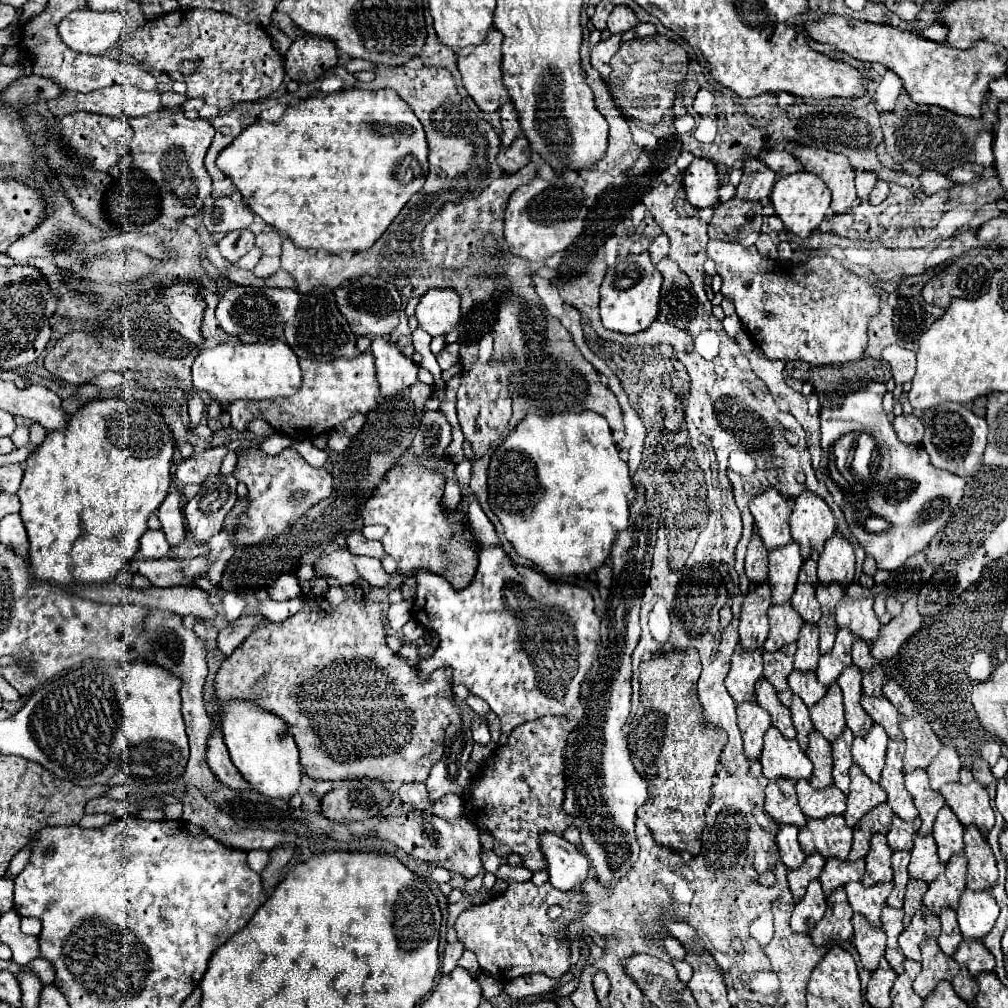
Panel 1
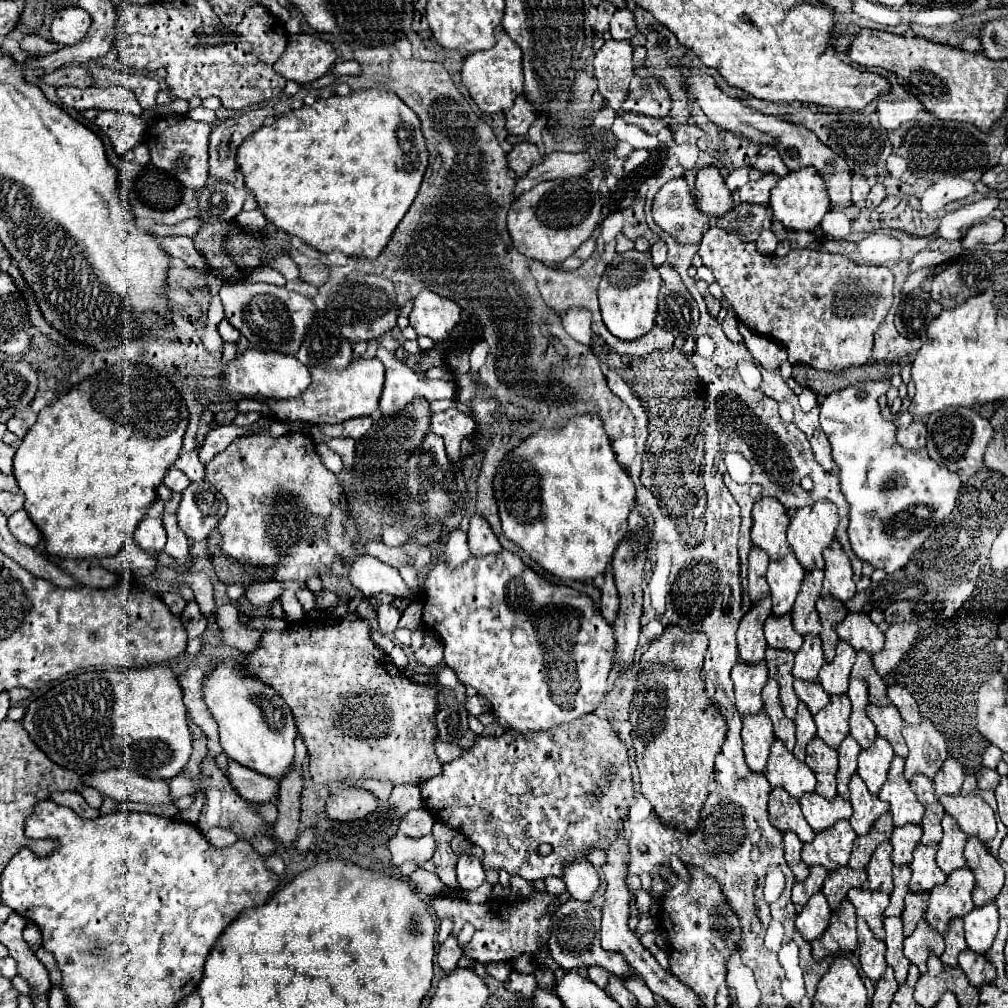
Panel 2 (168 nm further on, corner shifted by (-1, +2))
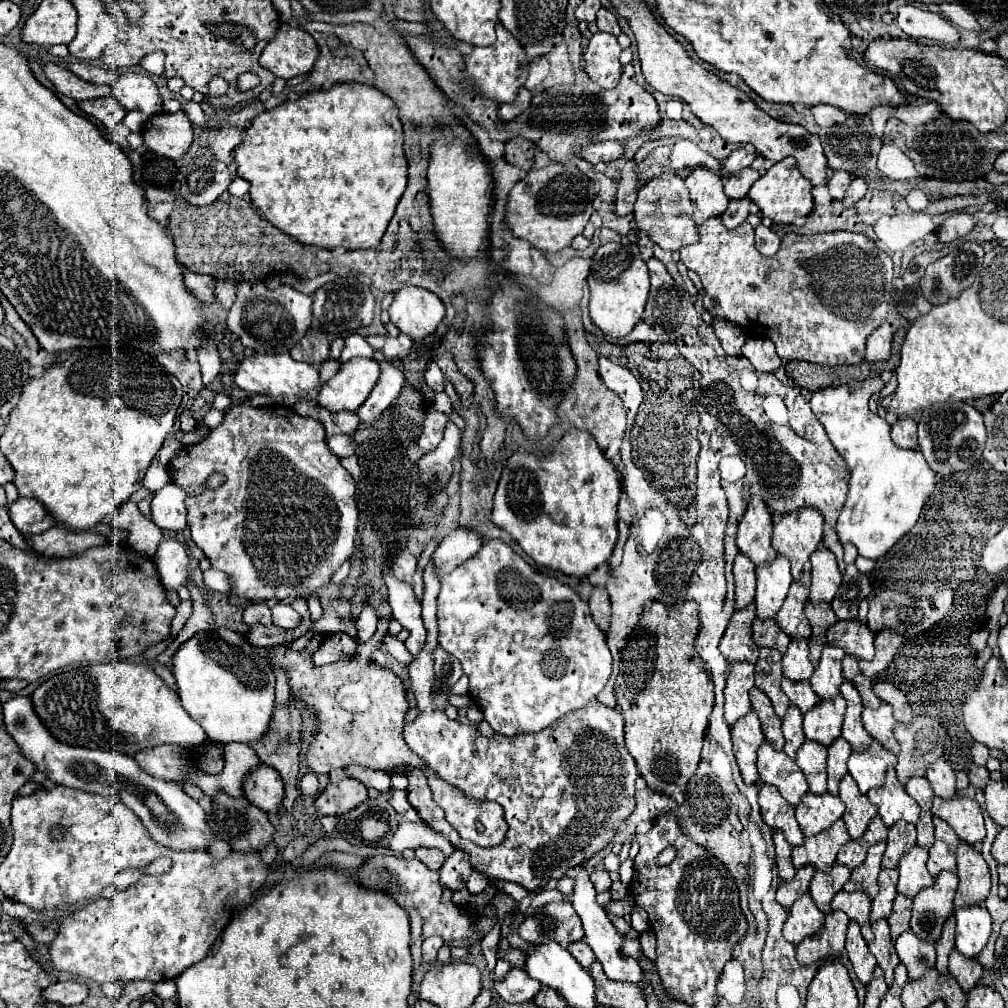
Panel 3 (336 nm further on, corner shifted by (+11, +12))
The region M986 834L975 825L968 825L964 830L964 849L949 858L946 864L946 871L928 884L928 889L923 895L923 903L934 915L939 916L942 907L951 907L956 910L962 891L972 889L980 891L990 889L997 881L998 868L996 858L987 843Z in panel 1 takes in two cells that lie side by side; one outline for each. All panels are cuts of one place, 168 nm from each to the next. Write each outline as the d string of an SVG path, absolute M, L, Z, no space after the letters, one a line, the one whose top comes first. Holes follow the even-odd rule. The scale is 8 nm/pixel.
M977 826L965 827L963 853L968 861L966 889L972 891L990 889L998 878L996 858L985 838L986 834Z
M963 852L950 857L946 871L928 884L922 899L925 907L937 916L942 907L956 910L962 891L966 889L967 872L968 861Z

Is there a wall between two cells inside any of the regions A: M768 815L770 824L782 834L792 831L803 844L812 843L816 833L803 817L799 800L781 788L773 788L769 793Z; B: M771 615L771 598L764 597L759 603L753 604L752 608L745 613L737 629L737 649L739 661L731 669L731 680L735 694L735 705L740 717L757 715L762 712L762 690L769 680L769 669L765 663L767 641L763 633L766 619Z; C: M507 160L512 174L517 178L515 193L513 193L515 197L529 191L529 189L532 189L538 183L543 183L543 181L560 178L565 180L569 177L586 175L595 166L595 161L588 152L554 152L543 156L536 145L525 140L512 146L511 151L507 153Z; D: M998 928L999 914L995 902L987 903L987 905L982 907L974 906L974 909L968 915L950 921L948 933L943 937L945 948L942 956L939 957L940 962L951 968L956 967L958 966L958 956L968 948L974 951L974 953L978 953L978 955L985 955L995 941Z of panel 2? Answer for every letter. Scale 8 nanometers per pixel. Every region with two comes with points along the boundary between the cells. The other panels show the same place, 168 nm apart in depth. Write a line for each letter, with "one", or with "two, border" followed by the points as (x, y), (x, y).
A: one
B: two, border (739, 660), (747, 663), (764, 661)
C: two, border (544, 156), (525, 176), (517, 179)
D: two, border (963, 918), (964, 939), (969, 947)

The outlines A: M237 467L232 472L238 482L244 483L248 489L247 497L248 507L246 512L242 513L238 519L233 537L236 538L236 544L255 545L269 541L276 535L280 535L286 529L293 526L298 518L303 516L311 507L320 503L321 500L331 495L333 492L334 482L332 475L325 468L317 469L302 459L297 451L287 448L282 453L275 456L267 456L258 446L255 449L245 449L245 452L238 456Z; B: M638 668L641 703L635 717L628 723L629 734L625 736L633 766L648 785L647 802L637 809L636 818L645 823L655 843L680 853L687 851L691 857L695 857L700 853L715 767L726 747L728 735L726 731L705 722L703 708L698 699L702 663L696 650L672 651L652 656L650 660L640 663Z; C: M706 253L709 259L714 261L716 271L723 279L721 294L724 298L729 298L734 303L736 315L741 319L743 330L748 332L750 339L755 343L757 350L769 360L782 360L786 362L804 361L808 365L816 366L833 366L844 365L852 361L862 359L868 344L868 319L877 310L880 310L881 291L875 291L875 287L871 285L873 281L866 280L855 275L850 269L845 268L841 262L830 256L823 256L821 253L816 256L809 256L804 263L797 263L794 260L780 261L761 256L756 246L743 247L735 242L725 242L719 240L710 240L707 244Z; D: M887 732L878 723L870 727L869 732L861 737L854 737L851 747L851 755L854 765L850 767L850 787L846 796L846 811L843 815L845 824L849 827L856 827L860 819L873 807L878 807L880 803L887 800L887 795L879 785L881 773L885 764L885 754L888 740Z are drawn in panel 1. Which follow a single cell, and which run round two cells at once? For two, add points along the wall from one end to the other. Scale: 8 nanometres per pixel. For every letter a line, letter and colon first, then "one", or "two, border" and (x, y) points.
A: one
B: one
C: one
D: two, border (854, 764), (856, 763), (872, 780), (877, 782)

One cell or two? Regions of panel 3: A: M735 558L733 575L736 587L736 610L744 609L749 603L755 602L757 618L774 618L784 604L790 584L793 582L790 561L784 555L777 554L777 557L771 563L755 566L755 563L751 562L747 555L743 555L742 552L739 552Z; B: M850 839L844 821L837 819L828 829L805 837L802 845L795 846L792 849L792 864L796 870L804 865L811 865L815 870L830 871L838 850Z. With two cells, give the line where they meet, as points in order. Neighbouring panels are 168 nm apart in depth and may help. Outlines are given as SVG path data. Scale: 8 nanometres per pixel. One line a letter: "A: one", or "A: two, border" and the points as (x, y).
A: two, border (756, 566), (754, 569), (755, 586), (753, 601)
B: one

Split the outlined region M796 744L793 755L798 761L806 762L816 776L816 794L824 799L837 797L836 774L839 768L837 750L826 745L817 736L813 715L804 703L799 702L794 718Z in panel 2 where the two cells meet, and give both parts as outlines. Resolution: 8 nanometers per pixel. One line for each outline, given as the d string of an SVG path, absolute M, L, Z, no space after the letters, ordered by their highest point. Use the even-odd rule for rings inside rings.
M802 702L798 704L794 724L796 724L796 744L793 755L798 761L805 762L807 745L817 737L817 726L812 713Z
M818 736L807 745L805 762L816 776L816 794L824 799L837 797L836 774L839 768L837 750L826 745Z

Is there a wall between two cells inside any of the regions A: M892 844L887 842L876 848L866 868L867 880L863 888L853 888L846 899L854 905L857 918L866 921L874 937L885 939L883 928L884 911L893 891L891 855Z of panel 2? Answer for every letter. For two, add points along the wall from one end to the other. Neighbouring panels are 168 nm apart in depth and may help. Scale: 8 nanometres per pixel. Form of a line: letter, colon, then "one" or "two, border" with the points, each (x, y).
A: two, border (863, 889), (884, 891), (888, 894)

